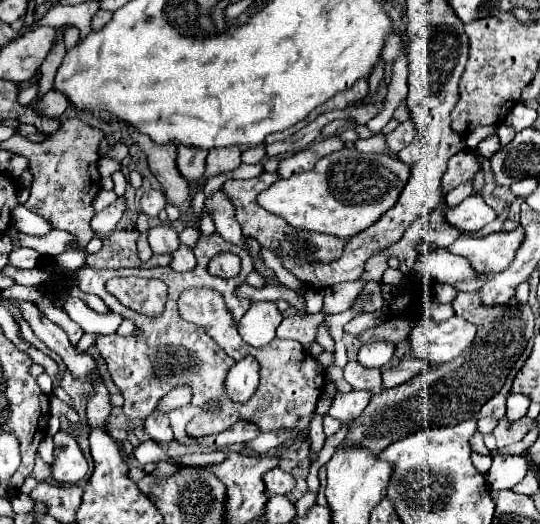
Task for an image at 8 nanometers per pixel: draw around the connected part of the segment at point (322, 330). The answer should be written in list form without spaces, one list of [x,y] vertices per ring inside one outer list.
[[[326,323],[318,325],[318,329],[316,329],[316,343],[320,343],[326,351],[334,351],[334,339],[330,337],[330,331],[328,331]]]

